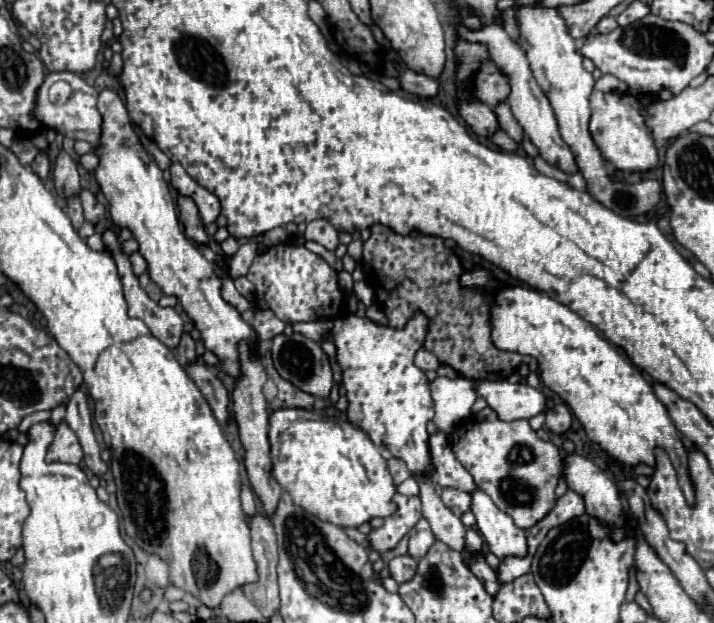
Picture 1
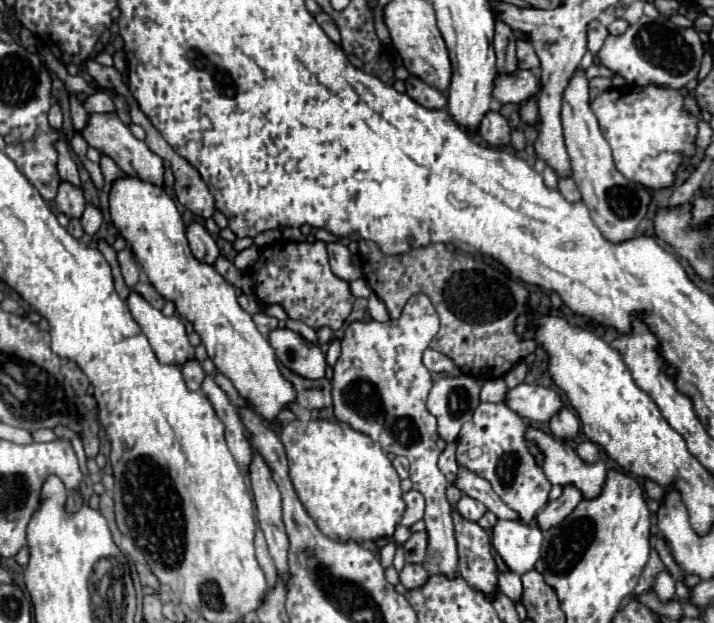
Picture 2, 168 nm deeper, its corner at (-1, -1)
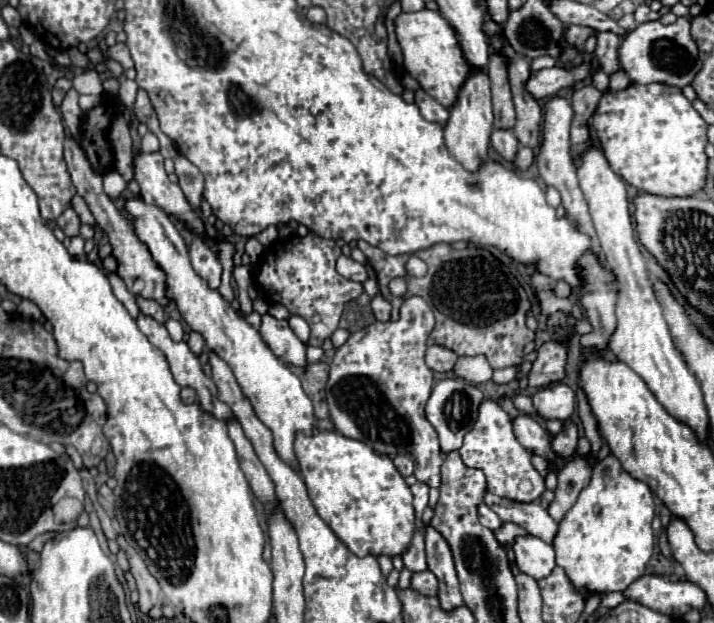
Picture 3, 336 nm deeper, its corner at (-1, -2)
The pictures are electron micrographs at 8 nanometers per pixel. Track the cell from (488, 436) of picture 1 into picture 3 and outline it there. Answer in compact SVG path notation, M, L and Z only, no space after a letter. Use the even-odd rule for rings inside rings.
M495 401L481 403L477 423L465 435L465 441L463 441L463 447L459 449L459 453L467 467L483 469L483 473L487 477L487 489L499 497L531 503L531 501L539 499L541 493L545 491L543 477L531 465L531 453L525 451L517 443L517 439L513 435L511 417Z

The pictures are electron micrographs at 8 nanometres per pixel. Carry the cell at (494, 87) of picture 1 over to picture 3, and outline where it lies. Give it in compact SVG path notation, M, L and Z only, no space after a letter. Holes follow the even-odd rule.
M591 63L569 65L569 67L555 65L551 69L541 69L537 73L531 73L525 87L533 97L545 99L545 97L553 97L561 89L567 89L585 81L587 77L591 77L591 73L593 73Z

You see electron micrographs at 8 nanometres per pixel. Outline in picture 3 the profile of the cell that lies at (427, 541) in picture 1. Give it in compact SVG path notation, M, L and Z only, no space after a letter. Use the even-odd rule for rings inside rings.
M417 531L413 537L413 543L407 553L403 553L403 563L411 573L421 573L427 571L427 561L425 561L425 541L423 535Z

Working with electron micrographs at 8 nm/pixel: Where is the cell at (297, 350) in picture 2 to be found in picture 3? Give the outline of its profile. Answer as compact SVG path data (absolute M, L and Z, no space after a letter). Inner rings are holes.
M265 313L261 317L261 327L259 333L267 347L277 355L289 361L291 365L307 365L305 357L305 343L297 339L297 335L291 331L287 321L279 321Z

